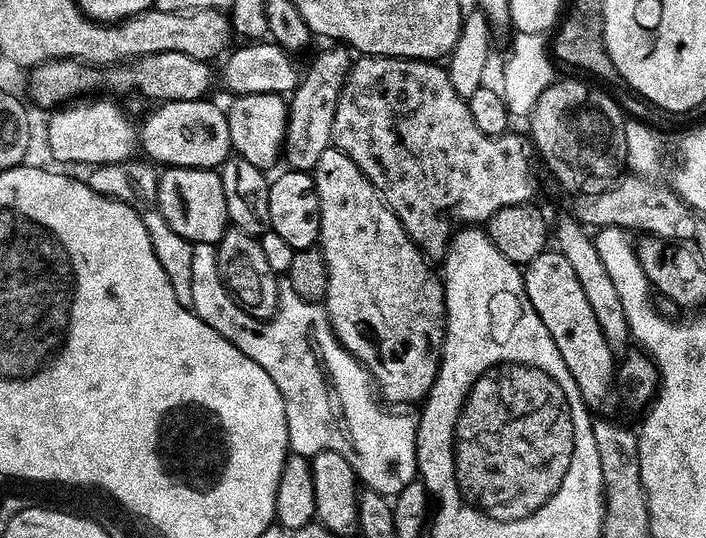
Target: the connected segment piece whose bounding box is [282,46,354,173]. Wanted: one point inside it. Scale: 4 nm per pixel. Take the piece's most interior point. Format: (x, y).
(311, 106)

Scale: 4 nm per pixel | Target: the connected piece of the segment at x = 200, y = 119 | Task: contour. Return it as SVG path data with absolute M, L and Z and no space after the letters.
M211 100L165 101L144 120L140 132L143 155L153 163L175 168L217 169L231 155L230 128L225 109Z

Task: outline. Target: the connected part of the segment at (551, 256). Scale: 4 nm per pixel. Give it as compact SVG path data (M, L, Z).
M545 250L528 263L522 275L526 294L538 318L542 318L542 326L550 330L550 338L554 338L554 346L558 346L558 354L562 354L562 362L566 362L585 404L595 406L602 403L616 376L617 357L607 344L602 327L586 302L573 267L559 251Z

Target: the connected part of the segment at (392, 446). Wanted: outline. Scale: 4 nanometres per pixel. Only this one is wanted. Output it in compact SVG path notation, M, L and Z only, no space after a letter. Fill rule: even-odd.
M194 244L194 245L193 245L193 246L192 246L192 249L193 249L193 250L194 250L194 255L193 255L193 256L191 256L191 258L190 258L190 298L191 298L191 299L192 299L192 307L191 307L191 309L192 309L192 311L193 311L193 312L195 312L195 314L196 314L196 317L197 317L197 318L198 318L198 319L200 319L200 320L201 320L201 321L202 321L202 322L206 322L206 326L210 326L210 327L211 327L211 328L212 328L212 329L214 329L214 330L215 330L215 331L216 331L216 332L217 332L217 333L218 333L218 334L222 334L222 338L226 338L226 339L227 339L227 340L228 340L228 341L229 341L229 342L231 342L231 343L232 343L232 344L233 344L233 345L234 345L234 346L235 346L235 348L237 348L237 349L238 349L238 350L242 350L242 354L246 354L246 358L250 358L250 359L251 359L251 360L253 360L253 361L254 361L254 362L258 362L258 366L262 366L262 370L266 370L266 374L270 374L270 378L274 378L274 386L278 386L278 394L282 394L282 402L283 402L283 403L284 403L284 405L285 405L285 406L286 406L286 430L287 430L287 431L288 431L288 438L289 438L289 441L292 441L292 442L296 442L296 440L320 440L320 442L318 442L318 444L319 444L319 447L320 447L320 448L325 448L325 449L326 449L326 450L334 450L334 451L335 451L335 452L336 452L336 451L338 451L338 450L342 450L342 448L352 448L352 450L353 450L353 453L354 453L354 460L355 460L355 464L354 464L354 467L355 467L355 470L356 470L356 474L357 474L357 477L360 477L360 478L361 478L361 479L362 479L362 480L363 480L363 483L364 483L364 480L365 480L365 482L366 482L366 484L365 484L365 487L366 487L366 488L367 488L367 491L370 491L370 492L377 492L377 493L378 493L378 494L382 494L382 495L383 495L383 496L387 496L387 497L389 497L389 498L395 498L395 497L396 497L396 496L397 496L397 495L398 495L398 494L399 494L399 492L400 492L400 491L402 491L402 490L404 490L404 489L406 489L406 486L407 486L407 484L408 484L408 483L410 483L410 482L411 482L411 481L412 481L412 480L415 480L415 479L417 479L417 476L418 476L418 473L417 473L417 471L416 471L416 425L417 425L417 421L416 421L416 420L415 420L415 419L413 419L413 417L412 417L412 420L411 420L411 418L410 418L410 417L408 417L408 416L403 416L403 414L402 414L402 413L400 413L400 412L387 412L387 410L386 410L386 409L384 409L384 408L383 408L383 406L384 406L384 407L385 407L385 405L384 405L384 404L383 404L383 403L381 403L381 401L380 401L380 400L379 400L379 399L378 399L378 396L377 396L377 393L376 393L376 392L375 392L375 391L374 391L374 381L373 381L373 379L372 379L372 377L371 377L371 376L369 376L369 375L368 375L368 370L367 370L367 368L365 368L365 367L364 367L364 365L363 365L363 364L361 364L361 363L360 363L360 361L359 361L359 360L355 360L355 358L354 358L354 357L353 357L353 356L352 356L352 353L350 353L350 352L348 352L348 351L346 351L346 349L344 349L344 347L343 347L343 346L342 346L342 345L340 345L340 343L339 343L339 342L338 342L338 338L337 338L337 337L336 337L336 336L333 336L333 335L331 335L331 333L332 333L332 327L331 327L331 326L330 326L330 322L329 322L329 321L328 321L328 317L327 317L327 315L326 315L326 313L325 313L325 311L324 311L324 309L323 309L323 307L321 307L321 305L320 305L320 304L319 304L319 303L316 303L316 302L313 302L313 301L311 301L311 300L303 300L303 299L302 299L302 298L298 298L298 294L294 294L294 290L293 290L293 289L292 289L292 287L291 287L291 286L290 286L290 282L289 282L289 281L288 281L288 279L286 279L286 278L280 278L280 279L277 279L277 282L276 282L276 285L277 285L277 286L278 286L278 306L277 306L277 307L276 307L276 314L275 314L275 316L273 316L273 317L272 317L272 319L271 319L271 320L255 320L255 319L254 319L254 318L253 318L253 317L252 317L252 316L251 316L251 314L249 314L249 313L248 313L248 312L246 312L246 311L244 311L244 309L243 309L243 308L241 308L241 307L240 307L240 305L239 305L239 304L237 304L237 303L236 303L236 301L235 301L235 300L233 300L233 299L232 299L232 297L231 297L231 296L229 296L229 295L228 295L228 289L227 289L227 288L225 288L225 287L224 287L224 281L223 281L223 280L221 280L221 278L220 278L220 275L219 275L219 274L218 274L218 270L217 270L217 269L216 269L216 249L215 249L215 247L213 247L213 245L210 245L210 244ZM310 330L316 330L316 333L317 333L317 334L318 334L318 335L320 335L320 336L321 336L321 337L325 337L325 336L328 336L328 335L331 335L331 336L330 336L330 337L329 337L329 344L330 344L330 346L331 346L331 347L332 347L332 348L331 348L331 347L330 347L330 349L329 349L329 352L328 352L328 361L329 361L329 368L327 368L327 369L326 369L326 371L325 371L325 372L324 372L324 373L325 373L325 375L326 375L326 379L327 379L327 381L328 381L328 383L329 383L329 385L330 385L330 388L331 388L331 391L332 391L332 392L333 392L333 393L334 393L334 400L335 400L335 403L336 403L336 404L337 404L337 405L338 405L338 412L339 412L339 410L340 410L340 412L341 412L341 414L342 414L342 415L344 415L344 424L345 424L345 426L346 426L346 427L348 427L348 436L349 436L349 437L348 437L348 436L347 436L347 434L346 434L346 433L344 433L344 432L343 432L343 430L342 430L342 429L340 429L340 424L339 424L339 422L338 422L338 421L336 421L336 417L337 417L337 416L338 416L338 412L337 412L337 409L336 409L336 408L335 408L335 407L333 407L333 408L331 408L331 410L326 410L326 408L324 408L324 410L308 410L308 412L306 412L306 410L300 410L300 408L304 408L304 404L302 404L302 402L304 402L304 400L308 400L308 398L306 398L306 396L304 396L304 394L298 394L298 392L302 392L302 388L300 388L300 386L302 386L302 384L300 384L300 382L302 382L302 380L304 380L304 378L302 378L302 374L296 374L296 372L300 372L300 366L306 366L306 364L300 364L300 362L298 362L298 360L296 360L296 358L294 358L294 350L292 350L292 346L302 346L302 348L304 348L304 344L300 344L300 342L302 342L302 338L304 338L304 336L288 336L288 334L304 334L304 332L310 332Z

